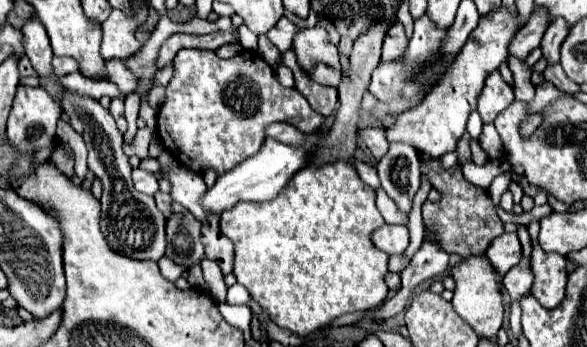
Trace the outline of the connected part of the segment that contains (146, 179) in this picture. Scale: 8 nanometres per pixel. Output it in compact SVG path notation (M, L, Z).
M134 168L132 172L132 180L134 180L134 188L142 194L150 194L154 196L158 192L158 180L154 178L154 174L142 170L142 168Z

